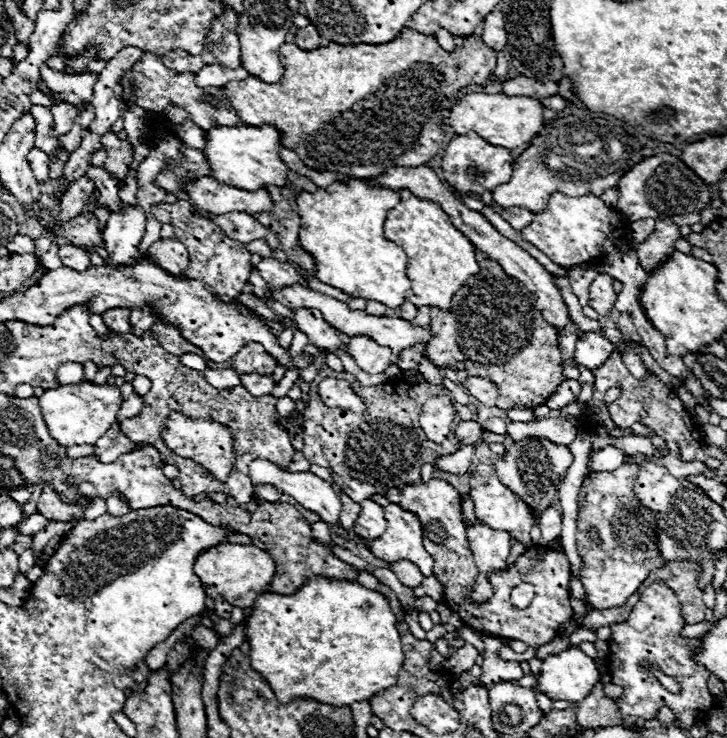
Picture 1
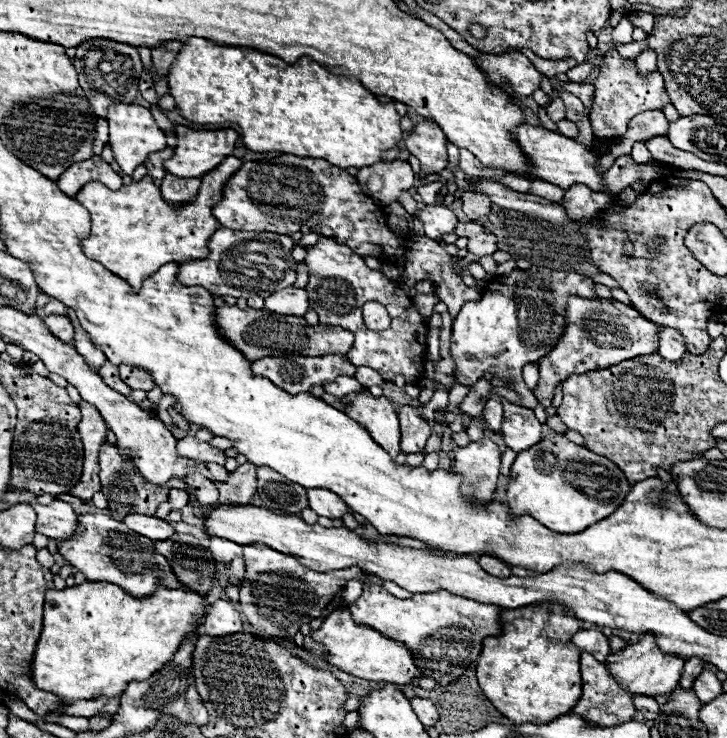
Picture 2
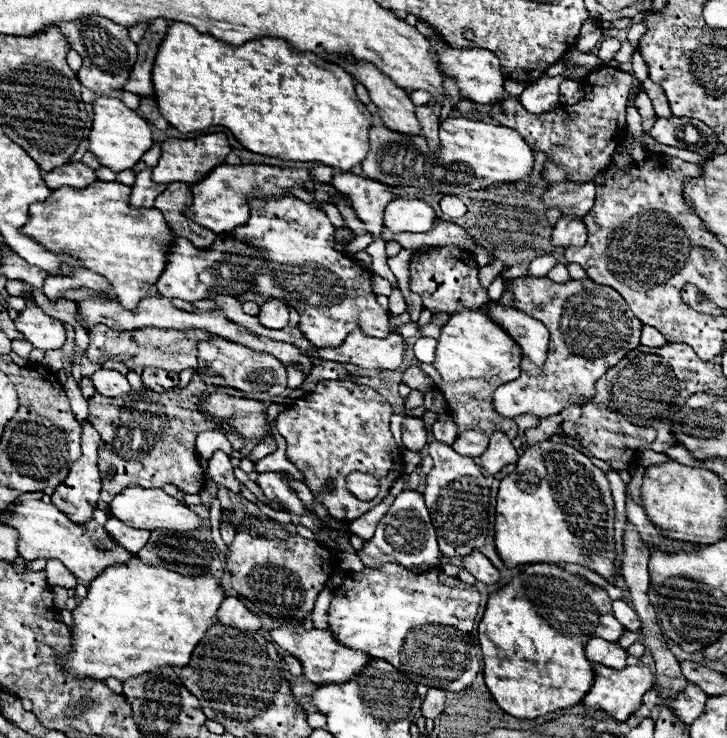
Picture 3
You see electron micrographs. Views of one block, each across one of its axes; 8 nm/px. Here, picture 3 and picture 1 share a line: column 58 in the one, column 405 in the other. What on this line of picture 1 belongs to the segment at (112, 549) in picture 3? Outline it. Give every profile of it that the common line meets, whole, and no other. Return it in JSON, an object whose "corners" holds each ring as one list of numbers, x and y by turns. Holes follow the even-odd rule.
{"corners":[[398,504,384,506,384,518,388,522,386,532,368,544,370,552,386,564,410,560,418,566,422,576,432,576,434,560,422,546,422,526,418,518]]}

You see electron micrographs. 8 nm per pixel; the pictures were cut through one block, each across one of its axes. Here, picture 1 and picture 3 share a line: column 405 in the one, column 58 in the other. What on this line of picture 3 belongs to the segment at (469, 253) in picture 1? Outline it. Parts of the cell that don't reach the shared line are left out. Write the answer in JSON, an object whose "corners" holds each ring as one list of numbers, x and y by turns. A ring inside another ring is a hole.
{"corners":[[94,182,84,190,74,188,58,188,46,202,38,202,30,206,30,218,22,226,22,232,36,238,44,248,60,252,70,250,82,266,106,276,114,286,116,300,126,308,134,310,142,298,150,294,150,288,158,282,164,272,170,246,174,244,174,234,168,228,164,216,156,208,132,208,128,204,132,188,120,182]]}

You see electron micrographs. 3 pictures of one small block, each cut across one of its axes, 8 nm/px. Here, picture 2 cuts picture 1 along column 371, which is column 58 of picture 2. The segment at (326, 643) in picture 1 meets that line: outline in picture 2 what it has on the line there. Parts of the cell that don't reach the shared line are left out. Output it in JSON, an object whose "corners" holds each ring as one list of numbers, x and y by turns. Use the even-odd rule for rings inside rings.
{"corners":[[84,582,64,590,52,588,45,593,42,634,30,666,32,682,38,690,52,692,66,704,94,700,98,696,116,698,128,682,146,680,160,670,164,662,170,662,182,640,194,630,194,624,202,616,202,600,194,590,158,588,156,594,148,598,132,598,110,582]]}

